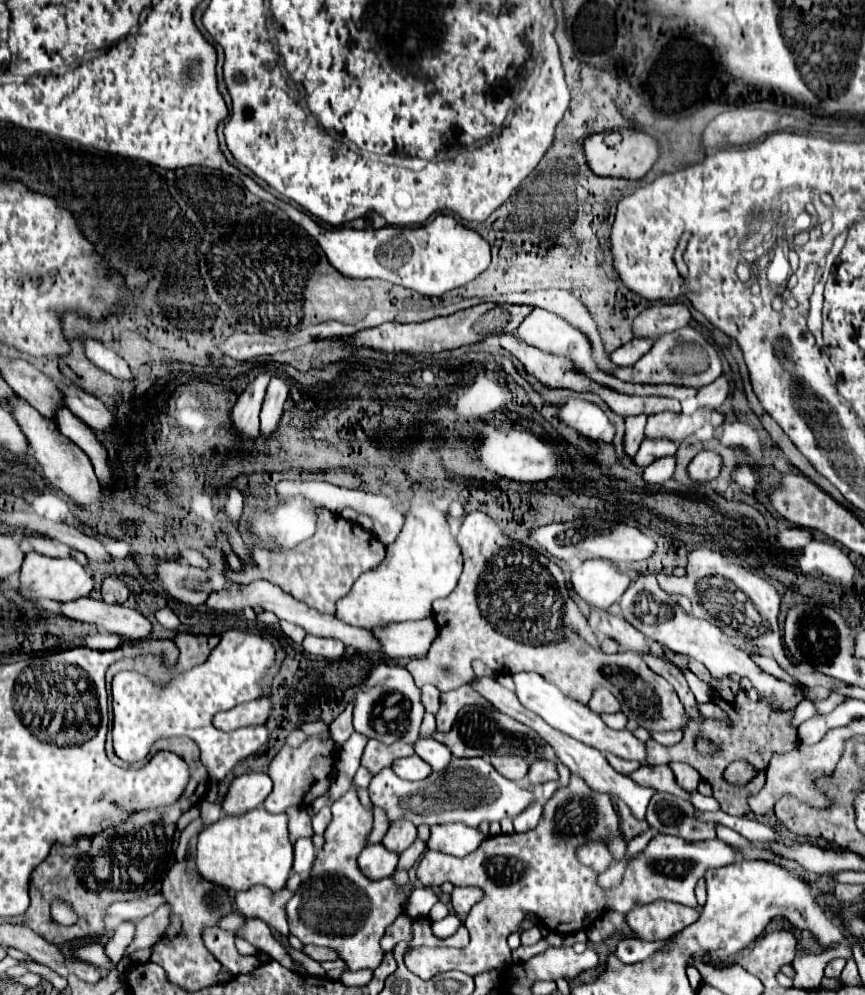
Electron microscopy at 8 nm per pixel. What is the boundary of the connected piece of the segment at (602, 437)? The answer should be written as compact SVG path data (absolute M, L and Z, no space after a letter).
M570 398L564 406L560 406L558 420L590 440L612 442L614 438L614 426L606 418L606 414L588 400Z

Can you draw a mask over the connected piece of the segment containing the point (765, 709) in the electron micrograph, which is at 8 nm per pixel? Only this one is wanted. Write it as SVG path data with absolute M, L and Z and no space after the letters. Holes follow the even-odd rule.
M690 662L690 670L700 678L704 680L708 686L712 686L714 690L714 702L718 706L724 706L724 710L730 714L734 726L726 726L722 724L720 720L714 720L714 718L708 718L706 722L694 722L690 720L690 728L686 728L684 732L684 738L676 744L676 746L662 746L654 740L646 742L646 750L648 750L648 764L668 764L668 762L686 762L690 766L694 766L702 778L706 778L710 784L712 784L712 796L718 800L720 804L720 810L726 812L726 814L736 814L736 816L744 816L744 812L748 814L750 812L750 806L748 806L748 798L756 795L765 784L765 774L770 762L770 756L774 756L776 752L790 752L794 748L794 744L798 744L798 730L790 726L790 718L792 718L792 712L774 712L768 704L762 704L762 700L756 700L752 702L746 692L740 688L738 682L732 682L730 678L724 678L720 682L716 680L710 680L710 674L706 672L706 668L702 668L702 664L698 662ZM696 738L706 738L710 740L714 746L718 744L718 752L712 754L712 756L700 756L694 748L694 742ZM734 760L746 760L748 764L752 764L758 771L756 778L746 784L746 786L734 786L734 784L728 784L724 782L722 778L722 772L724 768L734 762Z

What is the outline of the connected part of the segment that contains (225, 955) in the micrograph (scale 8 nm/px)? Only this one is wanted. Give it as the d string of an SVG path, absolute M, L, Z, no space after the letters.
M210 926L202 932L202 940L206 942L206 948L212 952L212 956L226 966L232 974L246 974L252 972L260 962L254 956L240 956L234 946L234 934L220 930L216 926Z

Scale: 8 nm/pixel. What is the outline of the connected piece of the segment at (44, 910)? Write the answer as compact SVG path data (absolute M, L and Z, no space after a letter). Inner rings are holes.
M162 738L154 744L154 748L170 750L184 758L184 762L188 764L190 782L184 788L182 796L170 806L132 812L126 822L108 826L100 834L78 836L74 844L54 844L48 858L34 868L30 882L30 906L26 916L6 918L8 922L20 922L52 944L66 944L84 936L100 936L104 934L104 912L110 902L134 900L156 884L170 860L176 822L190 806L202 800L208 784L208 774L200 762L198 746L186 738ZM150 848L154 848L154 852L150 852ZM54 898L60 898L74 908L74 912L78 914L76 924L68 928L52 920L50 904Z

